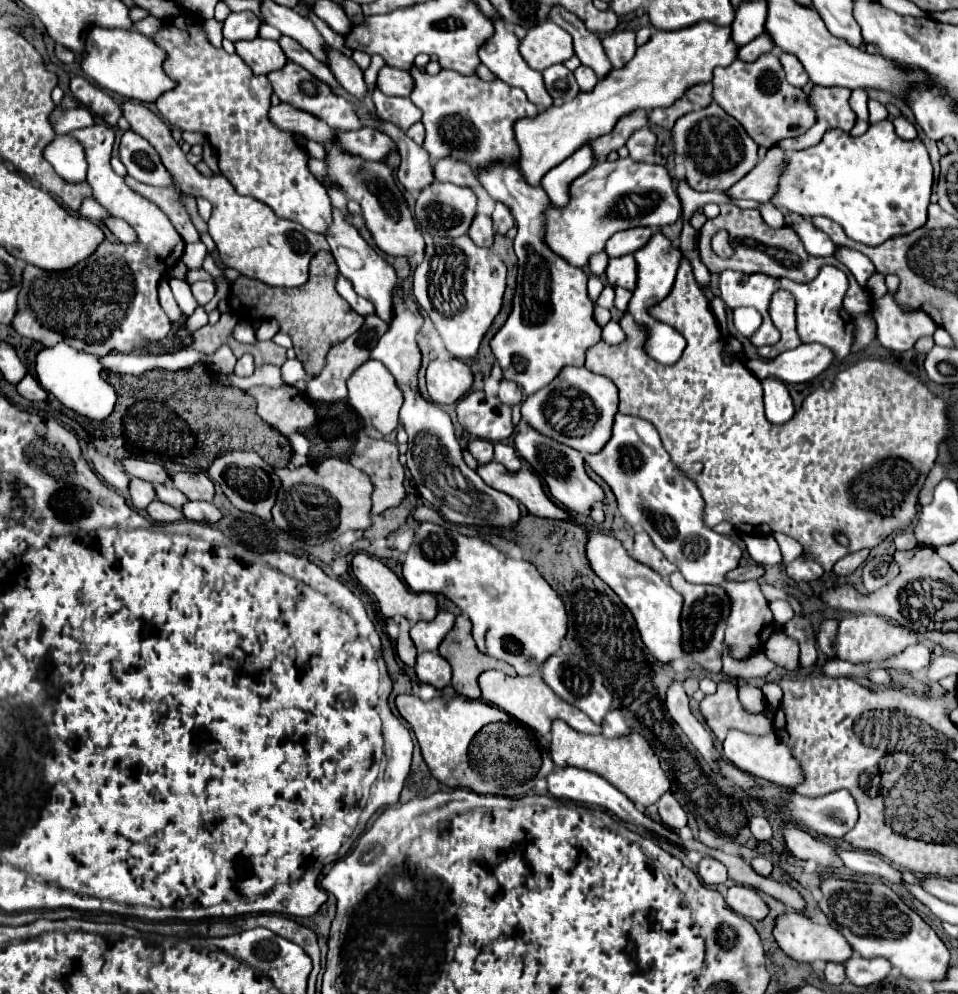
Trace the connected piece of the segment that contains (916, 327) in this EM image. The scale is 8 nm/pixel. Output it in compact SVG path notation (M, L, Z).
M888 292L886 296L874 300L872 316L876 320L876 338L888 350L910 350L920 336L934 334L934 322L924 312L906 314L900 306L896 306L894 296Z

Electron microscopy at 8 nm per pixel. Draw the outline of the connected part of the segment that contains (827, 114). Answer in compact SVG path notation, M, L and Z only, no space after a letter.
M816 86L810 92L810 104L816 108L816 124L808 130L808 134L802 134L798 138L786 138L778 146L786 152L790 150L802 150L806 146L814 146L820 142L824 132L832 128L840 128L844 132L850 132L856 124L856 114L848 106L850 90L848 88L824 88Z

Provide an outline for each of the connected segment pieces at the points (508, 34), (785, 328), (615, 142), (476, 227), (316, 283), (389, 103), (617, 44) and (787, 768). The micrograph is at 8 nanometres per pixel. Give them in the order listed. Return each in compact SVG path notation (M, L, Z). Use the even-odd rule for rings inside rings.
M494 20L494 28L496 28L494 36L480 48L480 60L482 60L482 64L488 66L488 68L490 68L502 82L506 82L508 86L522 88L522 90L526 92L528 100L534 102L538 108L548 108L548 106L552 106L552 96L550 96L548 90L544 88L542 72L532 70L532 68L524 62L524 58L522 58L520 52L518 52L520 42L518 42L518 38L514 36L514 32L512 32L502 20Z
M780 290L778 294L772 296L770 302L770 316L774 316L774 326L780 330L780 340L772 346L762 346L758 348L758 354L762 358L776 358L782 352L796 348L800 344L798 334L796 334L796 324L794 324L794 298L790 292Z
M638 110L638 114L626 114L624 118L620 118L620 122L616 122L616 126L612 128L612 134L604 134L600 138L596 138L596 142L592 142L596 158L604 160L608 152L618 150L626 144L628 136L638 130L644 128L648 124L648 112L646 110Z
M478 214L468 230L468 236L474 240L476 246L486 246L490 248L494 244L494 226L492 226L492 218Z
M318 252L310 262L310 278L298 288L272 288L260 280L250 280L240 276L232 282L230 308L238 318L262 320L274 318L280 324L280 332L288 334L294 342L296 358L304 364L310 376L320 374L326 352L332 344L346 340L364 324L364 316L356 314L350 304L336 292L338 266L330 252Z
M378 88L372 94L374 106L376 106L376 114L386 120L396 124L402 130L408 130L408 126L416 124L422 114L420 108L416 108L408 98L398 98L398 96L384 96Z
M616 30L602 40L602 46L614 68L622 68L636 52L636 34L628 30Z
M730 730L722 744L722 752L724 752L724 758L728 758L734 766L738 766L742 772L748 772L756 778L768 780L784 788L794 788L796 784L802 782L800 764L792 758L792 752L788 750L788 746L784 746L774 732L768 736L752 736L740 730Z

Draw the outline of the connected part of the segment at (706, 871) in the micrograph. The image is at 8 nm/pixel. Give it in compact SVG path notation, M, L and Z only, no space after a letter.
M702 858L698 864L698 876L702 878L704 884L722 884L728 878L728 872L724 868L724 864L716 862L714 858Z

